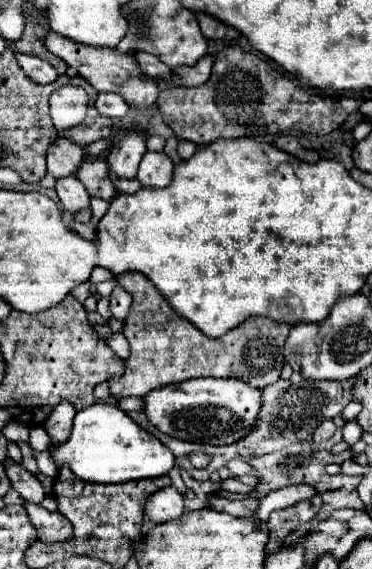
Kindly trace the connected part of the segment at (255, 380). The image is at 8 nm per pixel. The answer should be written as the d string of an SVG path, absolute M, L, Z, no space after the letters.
M129 271L125 275L117 275L115 279L133 297L131 311L121 331L131 345L131 355L125 359L125 373L113 375L107 381L109 393L115 399L129 395L143 397L151 389L181 383L191 377L233 377L243 379L255 389L273 385L279 379L285 365L283 343L291 325L277 323L267 317L249 317L239 327L225 333L225 337L211 339L187 319L179 317L177 311L143 273Z

